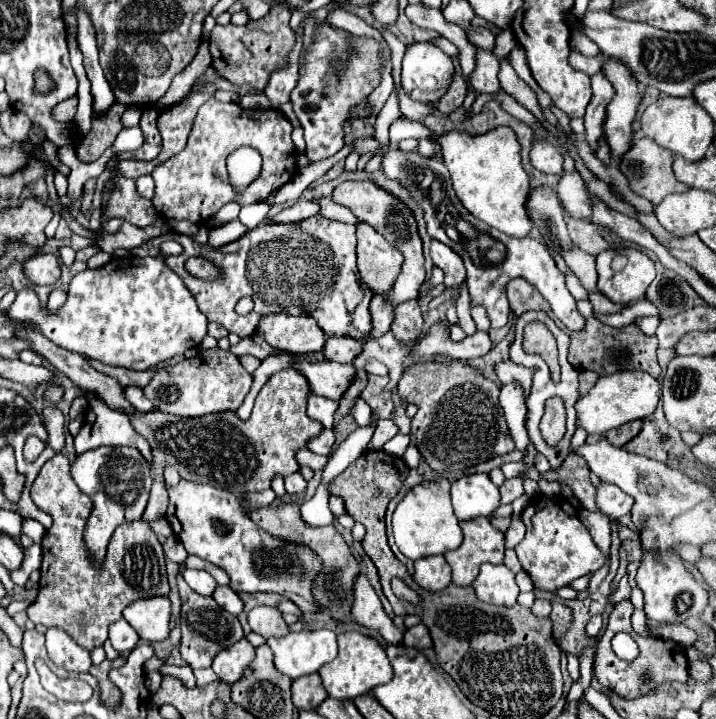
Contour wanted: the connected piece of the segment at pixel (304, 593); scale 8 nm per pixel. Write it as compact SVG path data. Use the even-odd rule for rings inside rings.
M180 479L180 483L170 493L170 507L168 507L168 523L172 525L174 533L184 543L184 549L190 555L198 555L218 567L222 567L230 577L230 587L236 593L256 593L256 591L274 591L286 595L294 601L302 613L318 613L316 605L312 603L310 587L312 579L320 569L320 559L308 551L304 545L292 545L280 539L274 539L266 531L262 531L248 515L244 515L238 499L234 493L200 485L188 483ZM212 521L224 521L228 525L226 535L218 535L212 529Z

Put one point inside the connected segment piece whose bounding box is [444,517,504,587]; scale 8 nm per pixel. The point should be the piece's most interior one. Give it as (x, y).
(482, 543)

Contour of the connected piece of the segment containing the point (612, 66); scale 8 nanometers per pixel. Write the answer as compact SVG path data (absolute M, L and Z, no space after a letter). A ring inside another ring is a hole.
M606 59L602 69L616 89L616 97L610 101L606 109L604 133L610 143L612 157L620 159L620 155L632 143L632 121L636 117L636 107L640 103L640 87L622 63Z

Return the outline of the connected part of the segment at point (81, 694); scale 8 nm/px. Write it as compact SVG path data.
M48 667L42 673L42 687L62 701L88 701L92 697L92 687L80 679L58 679Z

